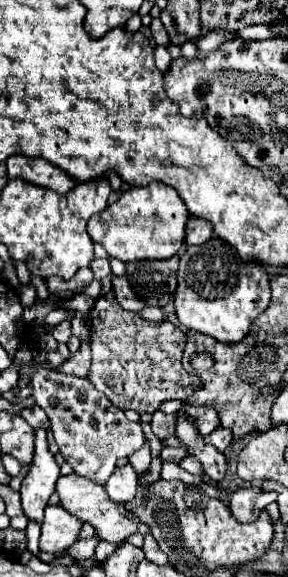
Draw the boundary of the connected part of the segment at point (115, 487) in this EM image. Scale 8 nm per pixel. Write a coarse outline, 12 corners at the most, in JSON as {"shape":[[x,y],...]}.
{"shape":[[127,463],[115,469],[105,491],[117,503],[127,503],[137,491],[137,473]]}

